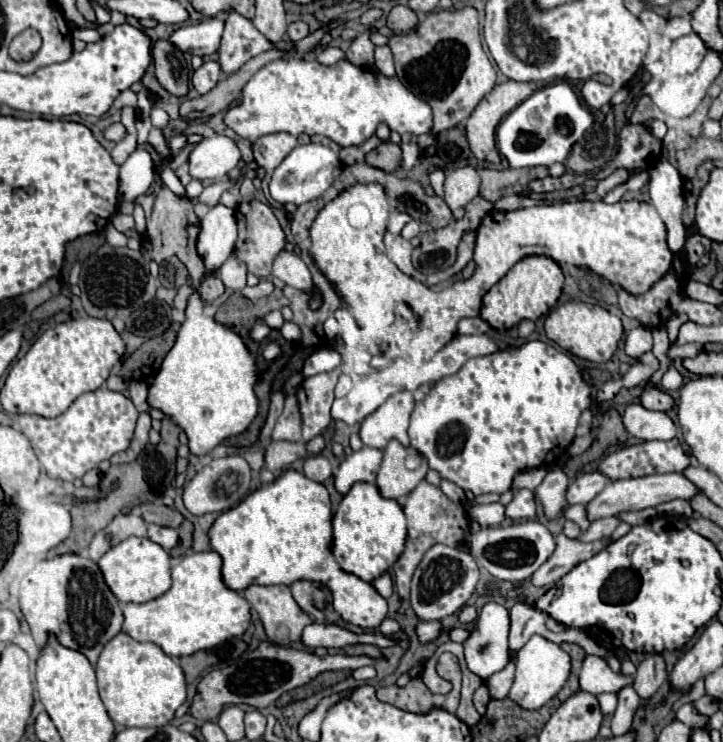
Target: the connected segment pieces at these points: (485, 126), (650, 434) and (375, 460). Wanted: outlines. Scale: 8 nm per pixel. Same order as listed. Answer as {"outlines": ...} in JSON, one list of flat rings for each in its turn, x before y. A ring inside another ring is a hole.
{"outlines":[[[508,80,504,84,498,84,488,96,484,96,484,100,476,106,476,112,472,112,472,116,466,120,466,136,470,142,470,150,478,160,486,160,492,164,500,164,500,152,496,148,496,128,500,124,500,120,512,112,512,108,516,108,516,104,524,102,532,92,536,92,536,84,534,82,514,82]],[[630,404,624,412,626,430,638,440,674,440,678,430,666,412,646,410,642,404]],[[364,446,362,450,354,452,352,456,340,462,338,472,334,476,334,488,338,490,338,494,344,496,356,482,374,484,380,462,382,462,382,452]]]}

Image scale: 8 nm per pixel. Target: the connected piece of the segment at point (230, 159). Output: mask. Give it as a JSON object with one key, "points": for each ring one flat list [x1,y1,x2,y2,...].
{"points":[[214,134,198,142,190,154,190,174,198,180,224,178,238,166,242,154,236,142,224,134]]}

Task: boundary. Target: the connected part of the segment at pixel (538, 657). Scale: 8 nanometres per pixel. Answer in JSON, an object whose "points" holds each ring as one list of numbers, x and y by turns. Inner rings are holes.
{"points":[[532,636,528,644,518,652,516,678,510,688,508,698,514,700,524,710,538,710,540,706,544,706,550,698,554,698,560,692,568,676,570,676,570,656,558,644,542,636]]}

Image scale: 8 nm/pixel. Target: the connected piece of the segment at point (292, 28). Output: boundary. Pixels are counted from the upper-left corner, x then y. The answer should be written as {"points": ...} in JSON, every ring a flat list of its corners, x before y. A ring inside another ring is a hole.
{"points":[[294,22,294,24,290,24,288,26,288,38,290,40,302,40,302,38,306,38,310,34,310,30,308,30,308,24,306,22]]}

